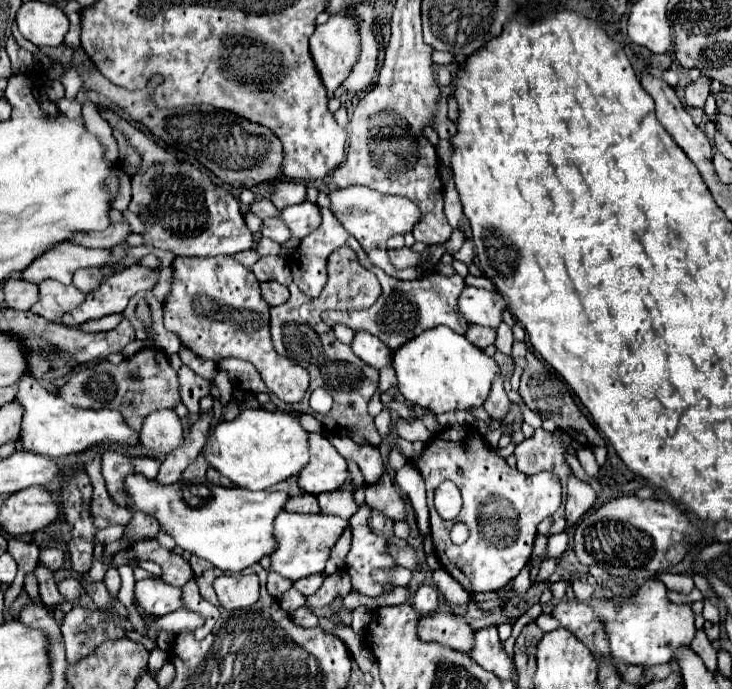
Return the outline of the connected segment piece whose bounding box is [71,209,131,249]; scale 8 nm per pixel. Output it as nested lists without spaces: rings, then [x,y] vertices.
[[[111,209],[109,217],[111,217],[111,223],[109,223],[107,229],[103,229],[103,231],[87,231],[87,233],[79,231],[79,233],[75,233],[71,237],[71,243],[91,247],[91,249],[109,249],[109,247],[113,247],[117,243],[123,243],[127,239],[129,231],[131,231],[129,225],[121,217],[121,213],[115,211],[115,209]]]

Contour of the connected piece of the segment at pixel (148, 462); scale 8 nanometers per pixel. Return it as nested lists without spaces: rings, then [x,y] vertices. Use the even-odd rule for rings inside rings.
[[[115,449],[103,453],[103,477],[117,505],[127,505],[127,495],[123,495],[123,475],[143,473],[147,477],[157,477],[159,467],[161,461],[155,457],[133,457]]]

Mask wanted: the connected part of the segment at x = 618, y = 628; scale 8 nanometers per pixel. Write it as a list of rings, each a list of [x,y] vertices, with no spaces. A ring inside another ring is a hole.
[[[647,579],[635,593],[623,597],[621,607],[615,607],[615,599],[607,599],[607,597],[599,597],[599,599],[591,599],[591,609],[597,611],[597,617],[605,623],[605,633],[611,645],[611,655],[617,663],[625,663],[625,665],[661,665],[667,663],[673,653],[679,647],[689,647],[691,641],[695,639],[697,627],[695,627],[695,613],[691,609],[691,601],[689,603],[673,603],[667,597],[667,587],[661,579]]]

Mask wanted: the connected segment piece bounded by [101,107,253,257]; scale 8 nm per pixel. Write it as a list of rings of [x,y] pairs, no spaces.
[[[101,107],[101,117],[107,119],[111,127],[119,129],[129,145],[141,155],[141,169],[131,177],[133,199],[129,203],[129,211],[133,211],[145,225],[143,245],[187,257],[233,255],[253,247],[253,233],[245,225],[239,201],[229,191],[215,185],[209,175],[199,171],[195,165],[179,161],[167,149],[159,147],[151,135],[133,127],[113,109]]]

